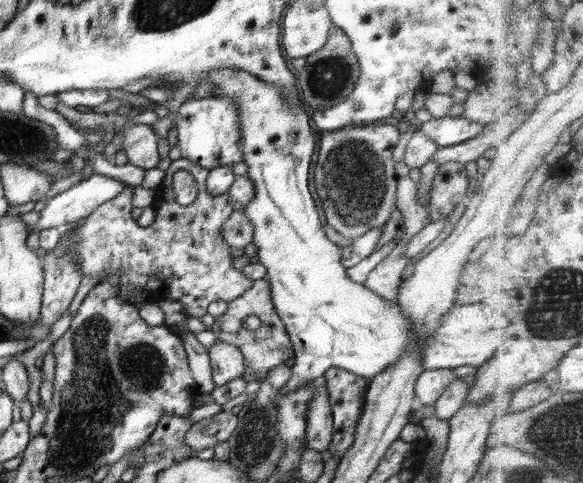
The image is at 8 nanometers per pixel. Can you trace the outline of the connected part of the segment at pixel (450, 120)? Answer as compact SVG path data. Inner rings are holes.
M432 117L417 127L426 137L433 140L439 147L462 144L472 140L480 134L483 125L479 122L470 122L467 118L460 117Z

